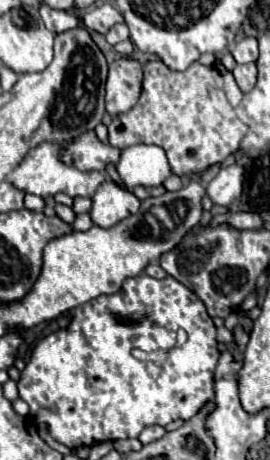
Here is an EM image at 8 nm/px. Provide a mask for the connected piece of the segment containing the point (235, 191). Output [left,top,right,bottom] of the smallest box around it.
[206,165,244,205]

